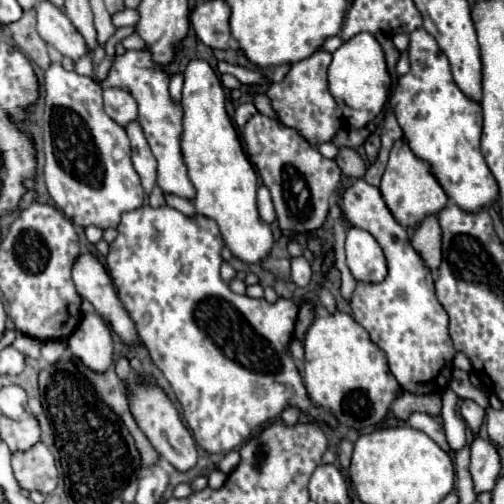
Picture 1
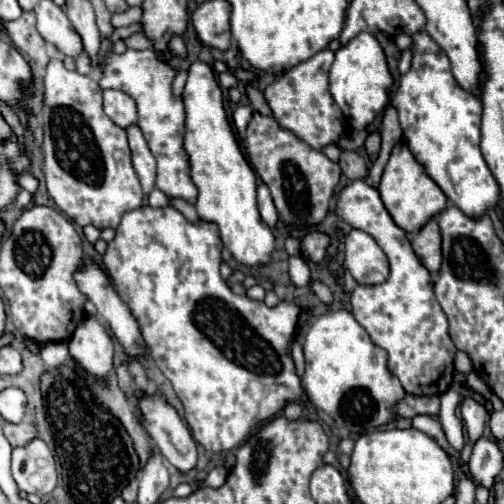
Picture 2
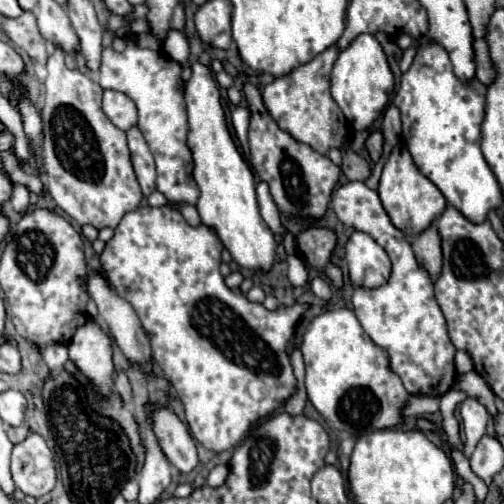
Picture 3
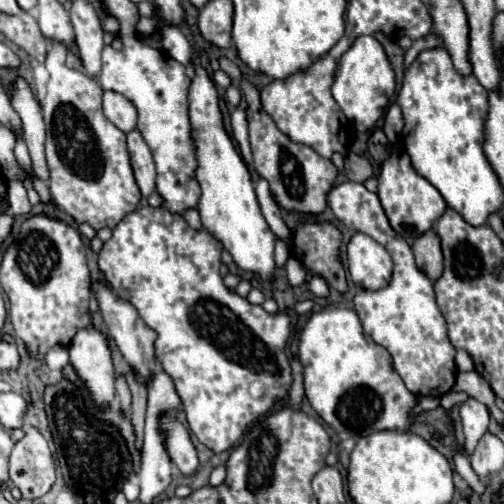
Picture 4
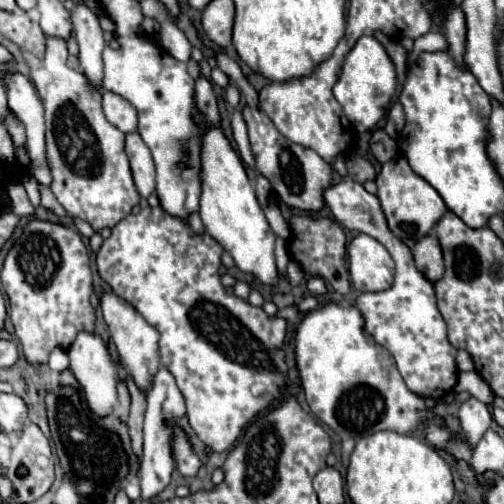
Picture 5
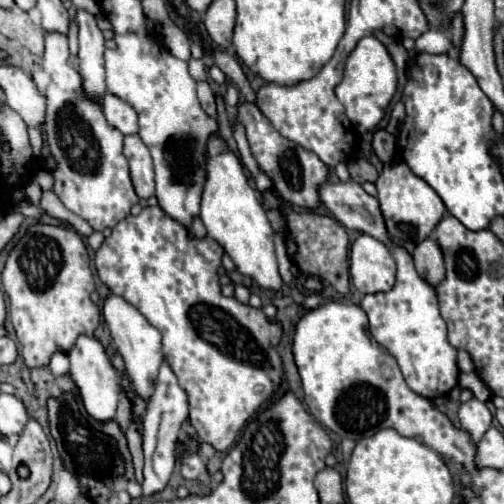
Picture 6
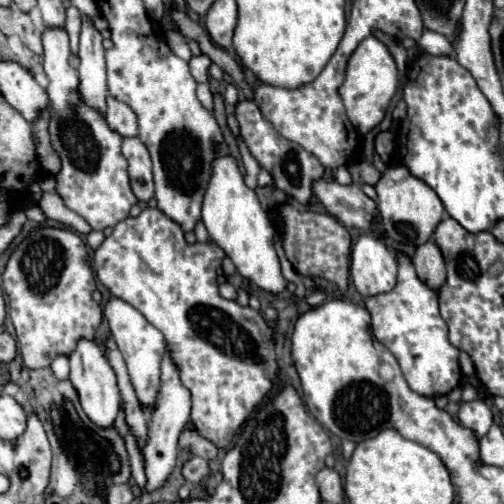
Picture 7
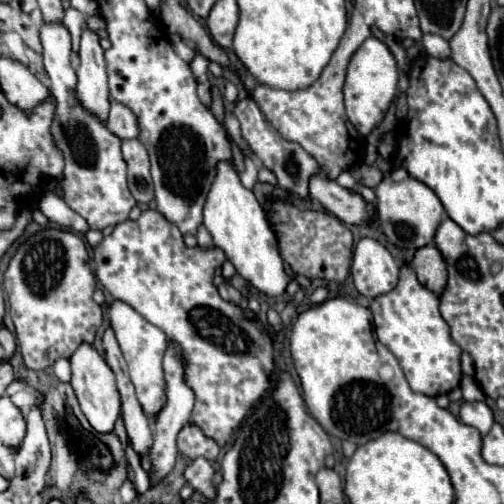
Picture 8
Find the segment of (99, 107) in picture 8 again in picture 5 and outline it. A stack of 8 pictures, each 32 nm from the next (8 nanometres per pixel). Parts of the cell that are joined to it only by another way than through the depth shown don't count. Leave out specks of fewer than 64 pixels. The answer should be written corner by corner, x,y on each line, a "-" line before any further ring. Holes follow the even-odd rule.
78,2
72,8
72,24
74,24
74,34
80,46
80,66
82,72
86,74
86,78
100,88
100,80
102,80
102,50
106,46
104,38
102,38
102,28
98,24
98,16
96,12

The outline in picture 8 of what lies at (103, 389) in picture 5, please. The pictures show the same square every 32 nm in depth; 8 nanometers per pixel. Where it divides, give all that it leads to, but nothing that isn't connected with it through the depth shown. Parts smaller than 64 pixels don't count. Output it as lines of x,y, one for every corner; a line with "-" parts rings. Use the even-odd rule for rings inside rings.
82,342
78,350
70,356
72,364
72,388
78,396
80,408
86,414
88,422
96,432
112,432
116,418
120,416
120,394
116,392
116,378
112,376
112,368
108,368
102,354
88,342

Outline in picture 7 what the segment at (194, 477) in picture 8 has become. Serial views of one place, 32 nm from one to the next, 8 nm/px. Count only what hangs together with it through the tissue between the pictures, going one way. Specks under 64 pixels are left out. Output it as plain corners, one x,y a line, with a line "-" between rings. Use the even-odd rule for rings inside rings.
192,456
184,462
184,468
182,468
182,476
186,480
190,480
192,484
200,484
204,476
210,476
210,468
208,468
208,462
200,456

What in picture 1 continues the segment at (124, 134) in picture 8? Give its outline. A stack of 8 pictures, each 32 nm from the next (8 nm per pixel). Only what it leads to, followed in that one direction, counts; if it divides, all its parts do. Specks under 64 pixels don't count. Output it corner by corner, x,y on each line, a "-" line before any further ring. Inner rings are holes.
106,88
104,90
104,112
116,120
120,126
126,126
128,122
136,120
136,100
132,100
130,92
124,92
122,88

